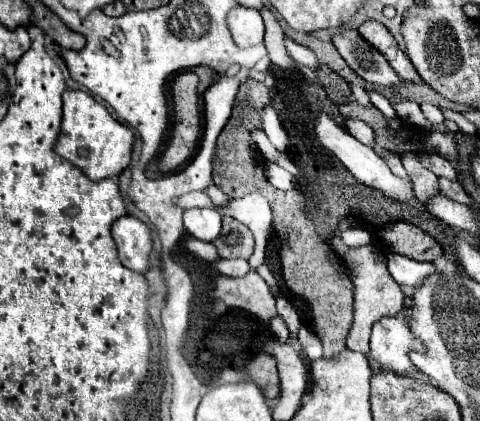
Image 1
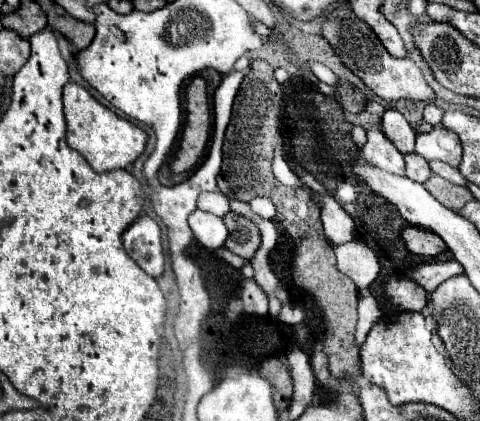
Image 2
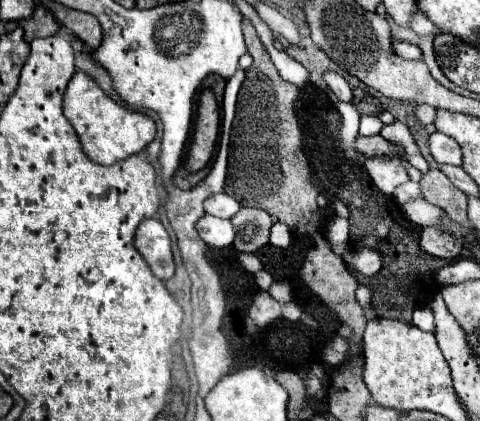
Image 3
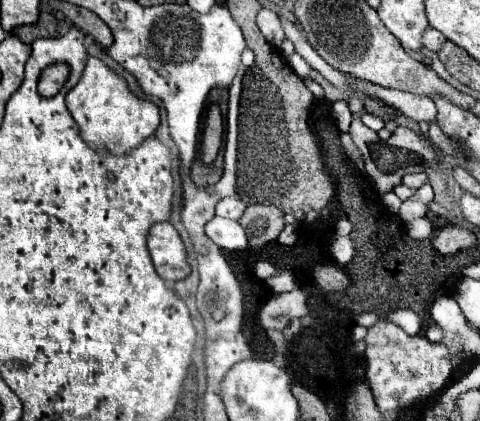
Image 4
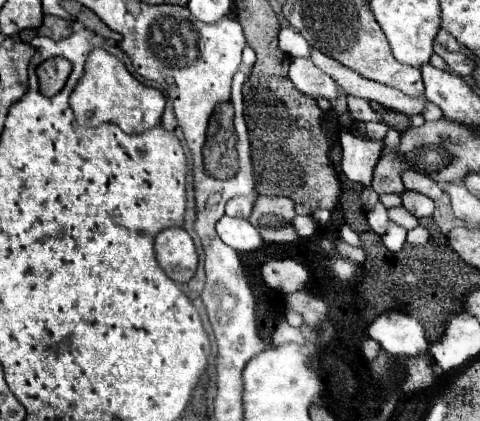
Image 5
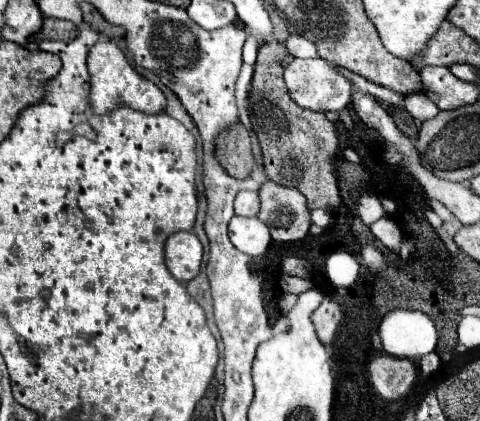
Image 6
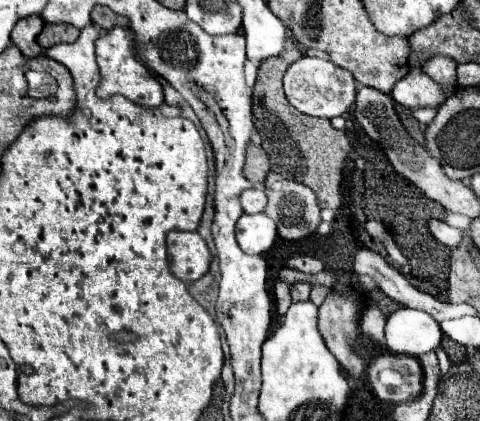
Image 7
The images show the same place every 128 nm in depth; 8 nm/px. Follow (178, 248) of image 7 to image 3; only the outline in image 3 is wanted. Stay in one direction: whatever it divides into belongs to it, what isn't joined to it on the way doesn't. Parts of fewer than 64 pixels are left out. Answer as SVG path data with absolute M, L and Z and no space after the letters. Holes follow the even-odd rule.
M156 218L144 220L138 226L134 244L136 244L138 252L142 254L142 258L148 262L148 266L156 278L170 280L174 276L176 264L174 264L174 256L172 256L172 240L160 220L156 220Z

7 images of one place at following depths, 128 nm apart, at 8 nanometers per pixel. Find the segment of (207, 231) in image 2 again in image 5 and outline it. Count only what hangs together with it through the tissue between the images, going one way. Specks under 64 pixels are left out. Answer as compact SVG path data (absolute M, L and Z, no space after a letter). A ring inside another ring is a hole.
M222 216L220 222L216 224L216 232L228 246L232 246L238 252L258 250L264 242L260 236L260 230L244 218Z

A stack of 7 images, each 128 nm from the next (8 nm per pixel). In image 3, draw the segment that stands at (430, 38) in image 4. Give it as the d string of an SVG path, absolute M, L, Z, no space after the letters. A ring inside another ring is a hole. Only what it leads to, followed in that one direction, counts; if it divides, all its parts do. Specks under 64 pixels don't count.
M416 12L416 16L412 18L410 28L412 28L418 36L430 36L430 38L434 38L434 36L438 34L436 26L434 26L428 18L424 18L424 14L422 14L422 12Z

